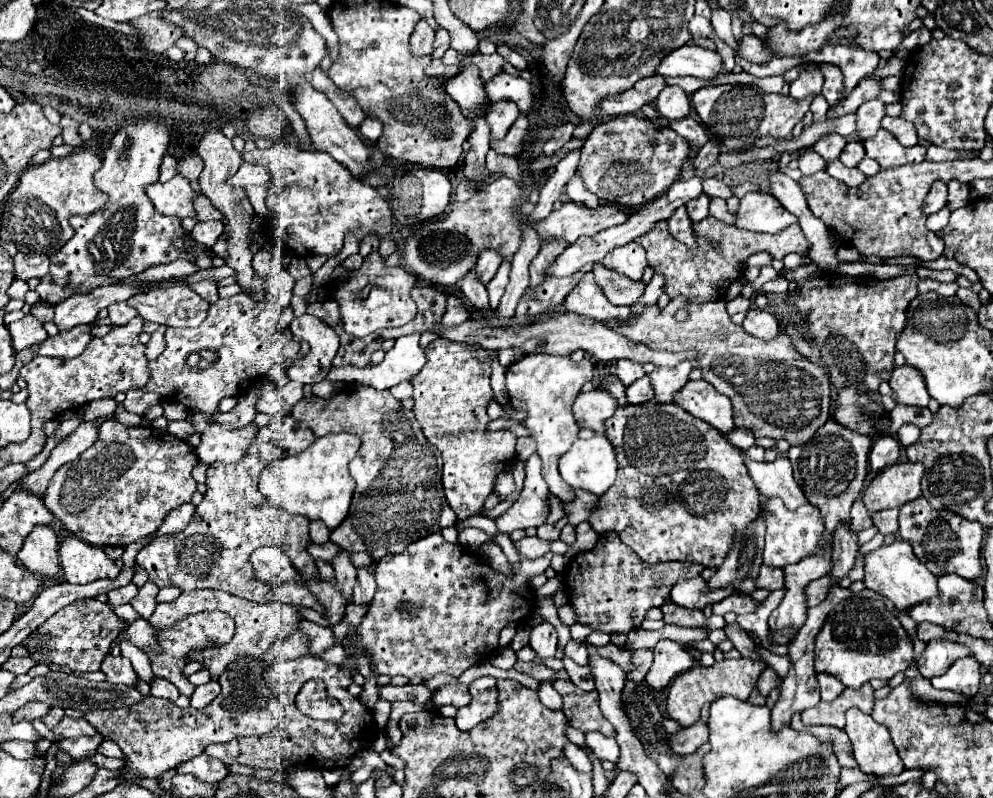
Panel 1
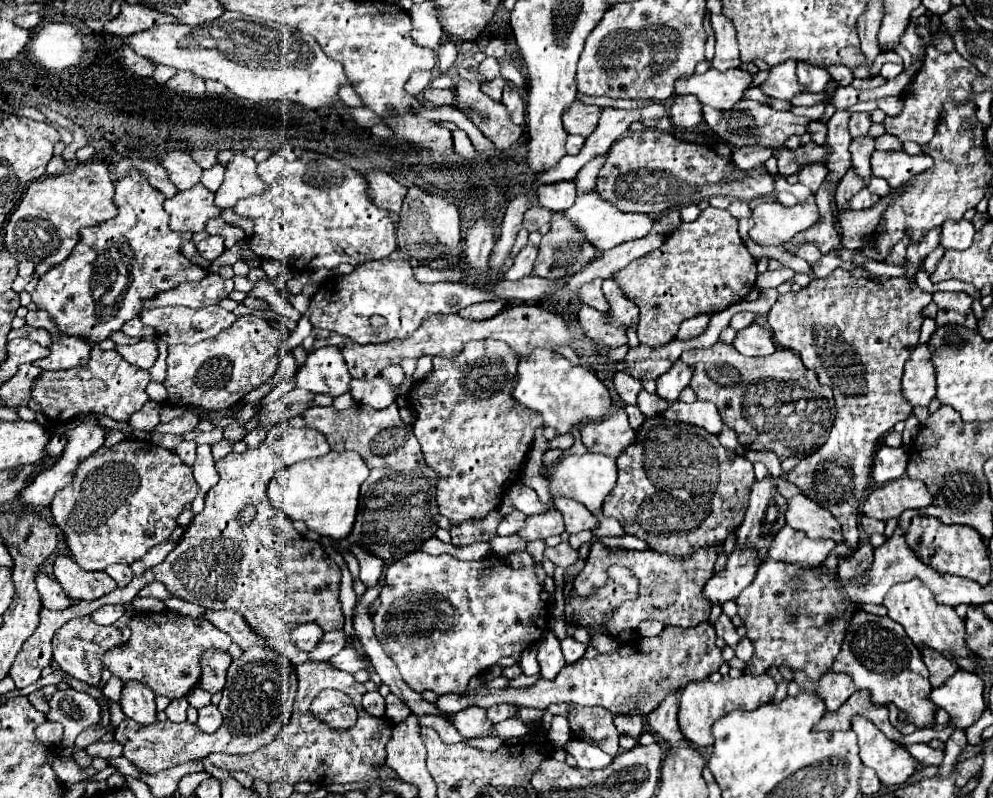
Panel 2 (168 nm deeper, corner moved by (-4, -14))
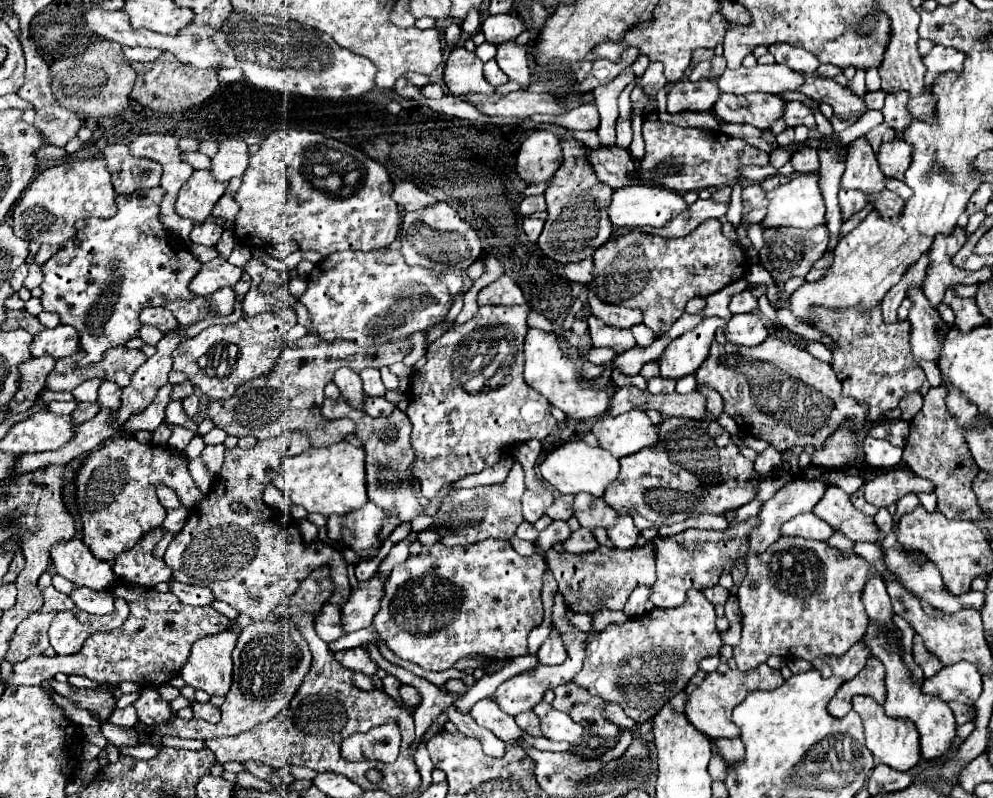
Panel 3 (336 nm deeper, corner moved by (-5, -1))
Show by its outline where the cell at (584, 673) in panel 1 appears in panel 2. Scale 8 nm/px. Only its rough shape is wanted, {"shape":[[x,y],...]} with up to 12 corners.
{"shape":[[614,716],[618,734],[640,736],[642,716]]}

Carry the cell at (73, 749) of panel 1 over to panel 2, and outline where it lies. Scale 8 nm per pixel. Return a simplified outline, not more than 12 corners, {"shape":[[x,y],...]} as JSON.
{"shape":[[116,740],[94,742],[86,748],[92,758],[118,758],[122,746]]}

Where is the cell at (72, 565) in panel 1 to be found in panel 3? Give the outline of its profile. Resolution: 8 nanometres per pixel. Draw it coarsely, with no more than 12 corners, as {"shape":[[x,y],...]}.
{"shape":[[81,539],[55,543],[57,573],[75,585],[105,591],[111,563],[95,559]]}

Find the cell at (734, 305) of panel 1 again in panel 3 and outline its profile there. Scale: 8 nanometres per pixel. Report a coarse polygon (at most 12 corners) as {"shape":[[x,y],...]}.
{"shape":[[749,289],[733,295],[729,311],[751,313],[757,299]]}

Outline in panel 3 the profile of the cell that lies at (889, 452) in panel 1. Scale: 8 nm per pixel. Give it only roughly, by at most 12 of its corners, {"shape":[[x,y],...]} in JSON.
{"shape":[[865,437],[865,463],[893,469],[901,463],[901,449],[885,439]]}

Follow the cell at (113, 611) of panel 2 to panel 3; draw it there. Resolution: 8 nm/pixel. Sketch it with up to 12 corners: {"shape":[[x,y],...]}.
{"shape":[[77,587],[69,593],[77,609],[107,615],[113,597],[107,591]]}

